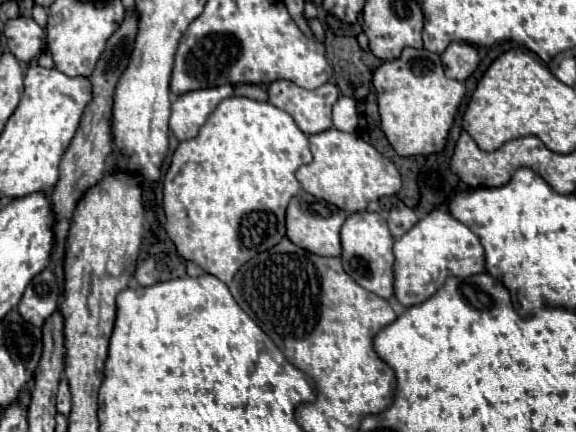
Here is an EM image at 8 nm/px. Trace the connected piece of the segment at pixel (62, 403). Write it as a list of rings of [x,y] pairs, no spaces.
[[[63,378],[59,384],[59,392],[57,392],[57,412],[67,416],[69,410],[71,410],[71,392],[69,392],[67,378]]]

